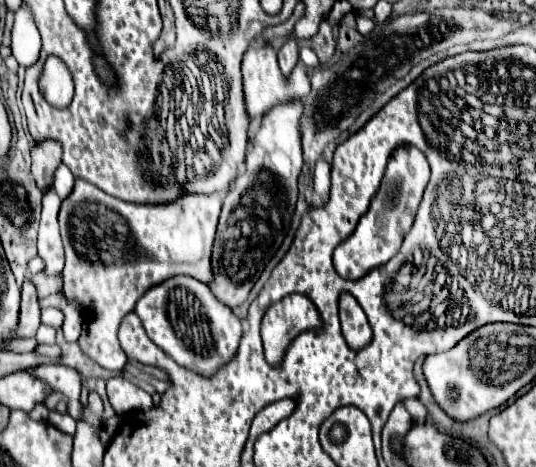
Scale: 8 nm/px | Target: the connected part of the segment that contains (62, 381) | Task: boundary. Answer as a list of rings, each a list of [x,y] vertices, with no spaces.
[[[42,364],[34,370],[28,370],[38,374],[40,380],[46,380],[54,390],[60,390],[62,394],[68,396],[70,406],[68,406],[68,414],[78,420],[82,414],[82,404],[80,404],[80,388],[82,388],[82,376],[76,368],[70,366],[52,366],[52,364]]]

